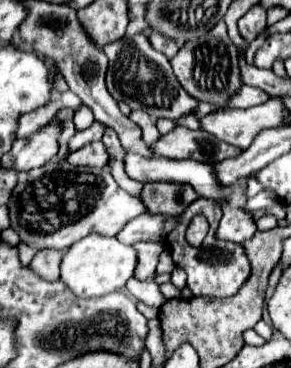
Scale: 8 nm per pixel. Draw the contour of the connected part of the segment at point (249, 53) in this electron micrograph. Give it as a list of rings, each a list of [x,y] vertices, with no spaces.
[[[265,28],[262,31],[262,33],[249,44],[249,47],[245,52],[245,58],[248,64],[253,65],[254,54],[263,45],[267,37],[268,37],[268,31],[267,31],[267,28]]]

